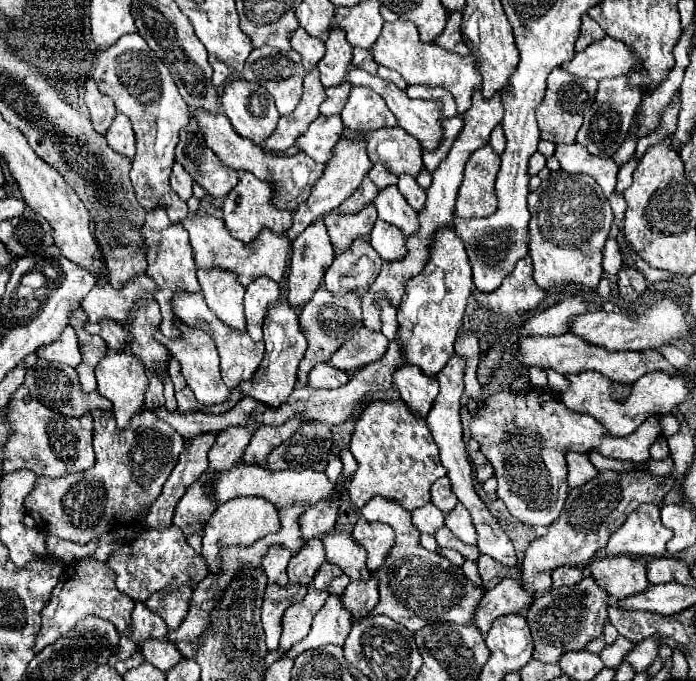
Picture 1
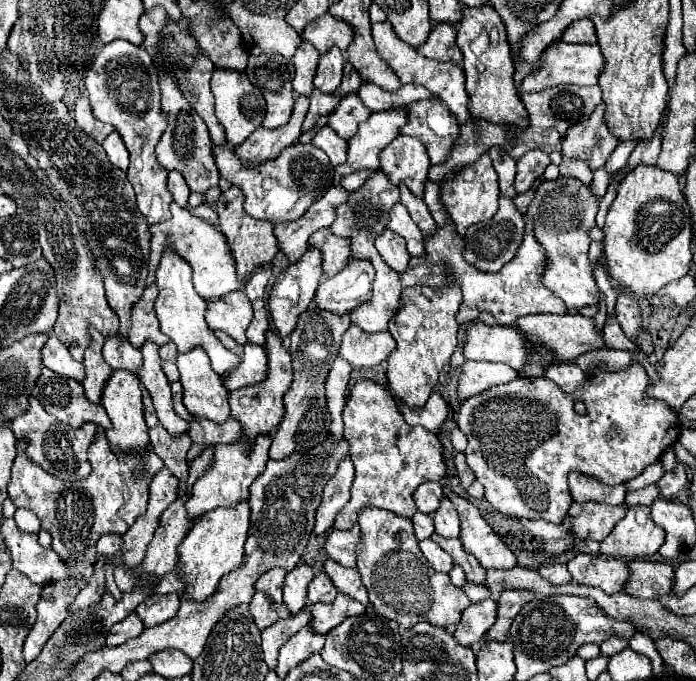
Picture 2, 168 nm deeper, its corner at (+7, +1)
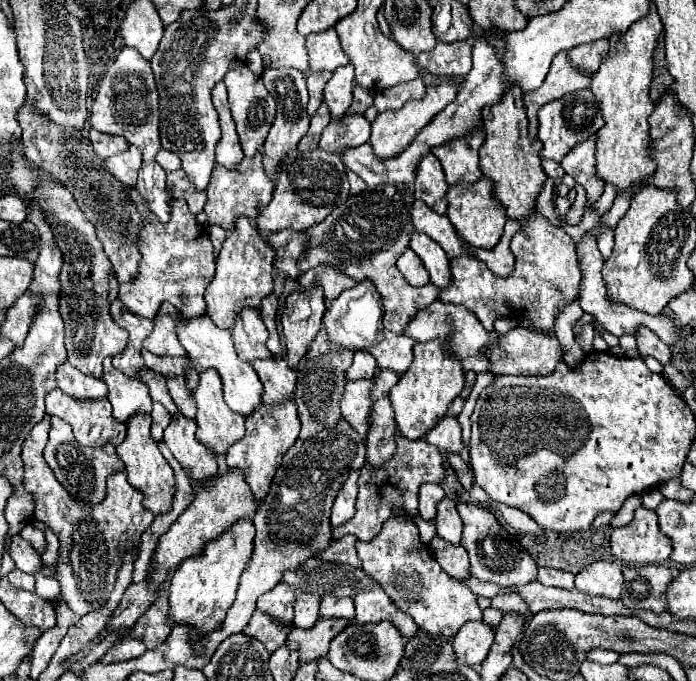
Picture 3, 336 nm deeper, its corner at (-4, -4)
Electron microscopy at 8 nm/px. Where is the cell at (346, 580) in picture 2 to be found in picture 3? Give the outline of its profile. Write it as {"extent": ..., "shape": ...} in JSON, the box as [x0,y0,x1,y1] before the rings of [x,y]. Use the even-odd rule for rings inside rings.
{"extent":[355,585,417,637],"shape":[[[371,585],[371,589],[359,591],[355,595],[355,613],[359,623],[391,621],[405,637],[413,637],[417,633],[415,621],[399,611],[379,585]]]}

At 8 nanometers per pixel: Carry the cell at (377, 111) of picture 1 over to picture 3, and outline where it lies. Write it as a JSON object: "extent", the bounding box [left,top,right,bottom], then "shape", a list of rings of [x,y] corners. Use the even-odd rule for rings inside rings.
{"extent":[319,113,371,153],"shape":[[[357,113],[357,115],[345,115],[343,119],[331,121],[319,141],[319,147],[331,153],[339,153],[345,147],[357,147],[369,141],[371,129],[369,121]]]}

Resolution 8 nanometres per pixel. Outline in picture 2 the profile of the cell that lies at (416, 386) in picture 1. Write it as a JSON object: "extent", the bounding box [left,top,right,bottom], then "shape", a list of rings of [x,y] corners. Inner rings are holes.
{"extent":[400,390,448,434],"shape":[[[434,390],[430,400],[428,400],[428,404],[424,408],[412,410],[412,408],[400,404],[400,412],[402,412],[404,420],[410,426],[422,426],[422,428],[426,428],[432,434],[440,434],[442,424],[444,424],[446,416],[448,416],[448,406],[446,406],[444,398],[440,396],[440,392]]]}

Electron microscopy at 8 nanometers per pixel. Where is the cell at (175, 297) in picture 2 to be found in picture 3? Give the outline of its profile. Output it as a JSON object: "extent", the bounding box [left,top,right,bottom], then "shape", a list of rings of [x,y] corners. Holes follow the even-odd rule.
{"extent":[177,315,263,415],"shape":[[[201,315],[201,317],[191,317],[191,319],[183,319],[177,323],[177,335],[181,345],[187,351],[189,361],[195,363],[197,373],[201,373],[203,369],[217,369],[217,373],[221,375],[223,381],[223,395],[225,395],[225,403],[241,413],[241,415],[251,415],[251,411],[261,405],[261,393],[263,393],[263,385],[255,373],[255,369],[241,361],[235,353],[233,347],[233,339],[231,339],[231,331],[229,329],[221,329],[213,323],[213,319],[209,315]]]}

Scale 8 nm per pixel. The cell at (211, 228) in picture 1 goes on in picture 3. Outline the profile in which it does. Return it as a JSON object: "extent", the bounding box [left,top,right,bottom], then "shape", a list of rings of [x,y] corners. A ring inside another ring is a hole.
{"extent":[119,189,215,319],"shape":[[[131,189],[131,199],[135,201],[135,205],[139,205],[139,213],[143,213],[143,217],[151,221],[147,221],[139,233],[139,251],[143,255],[139,263],[139,273],[135,281],[119,285],[121,301],[129,311],[139,313],[147,319],[155,317],[163,301],[173,303],[181,311],[181,315],[205,315],[203,293],[211,283],[211,277],[215,275],[215,253],[205,227],[195,221],[195,215],[189,213],[187,203],[183,199],[173,201],[173,217],[169,223],[159,223],[157,219],[153,219],[135,189]]]}

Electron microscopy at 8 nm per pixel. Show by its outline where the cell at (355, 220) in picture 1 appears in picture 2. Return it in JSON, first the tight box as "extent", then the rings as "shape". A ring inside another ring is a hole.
{"extent":[308,228,350,278],"shape":[[[322,228],[320,232],[314,232],[308,242],[312,248],[320,250],[322,254],[322,274],[324,278],[334,276],[336,272],[344,270],[350,262],[350,248],[348,240],[332,236],[328,228]]]}

